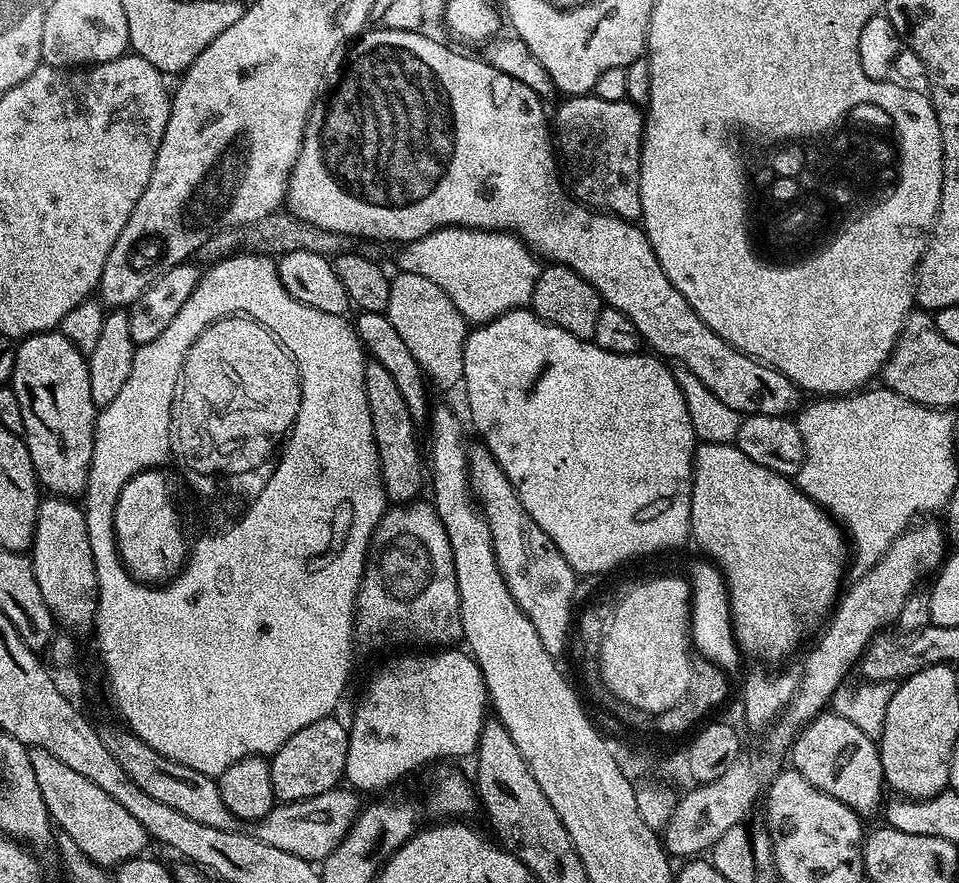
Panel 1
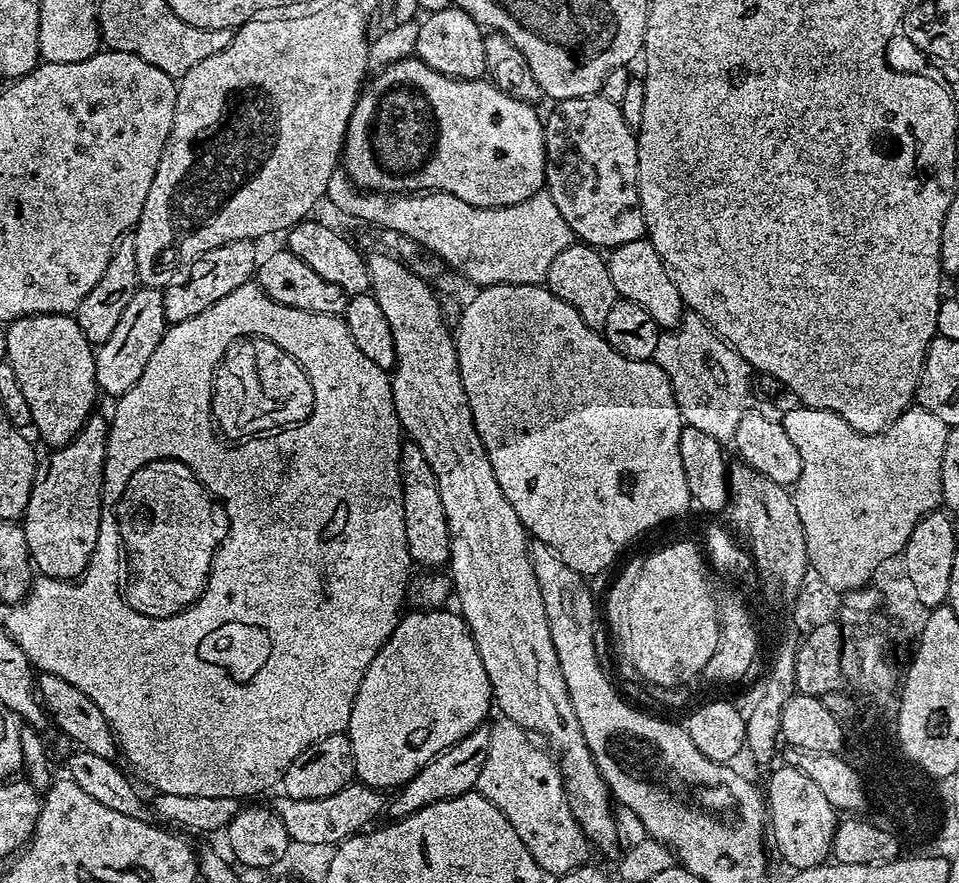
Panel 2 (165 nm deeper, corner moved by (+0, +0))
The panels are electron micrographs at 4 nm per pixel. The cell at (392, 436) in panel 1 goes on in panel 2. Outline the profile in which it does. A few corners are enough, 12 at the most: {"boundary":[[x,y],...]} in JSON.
{"boundary":[[417,444],[400,450],[408,553],[436,570],[452,554],[442,494]]}

